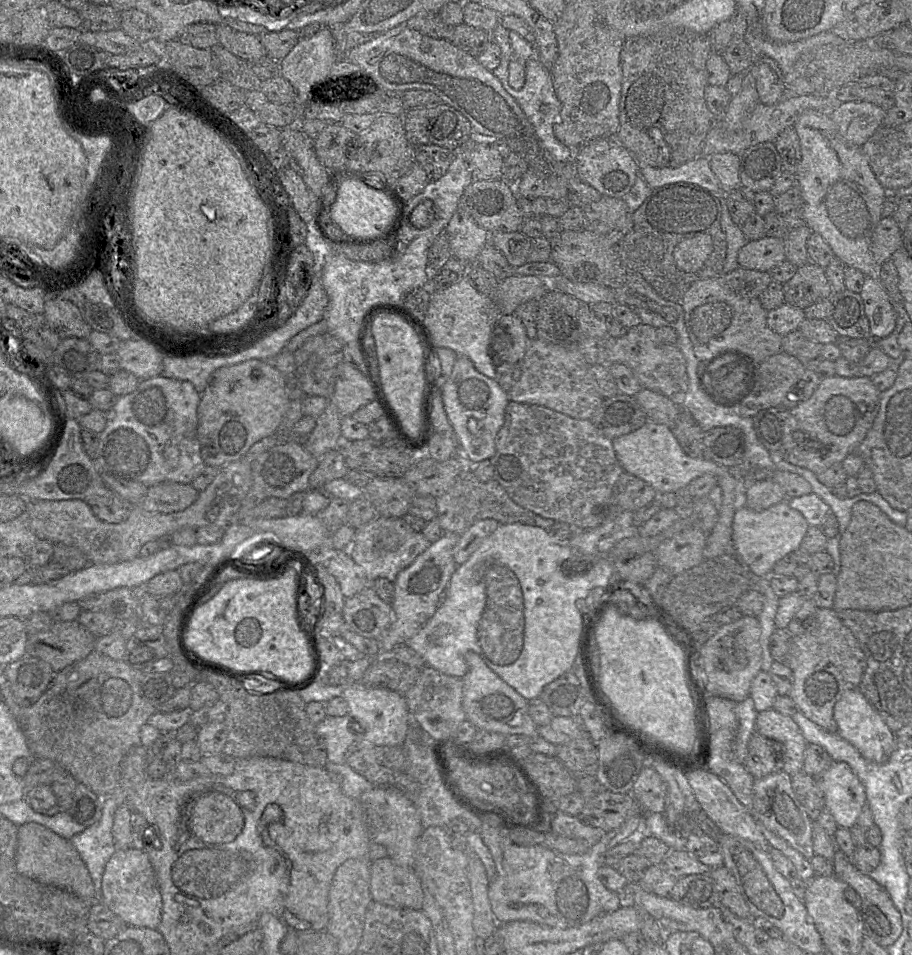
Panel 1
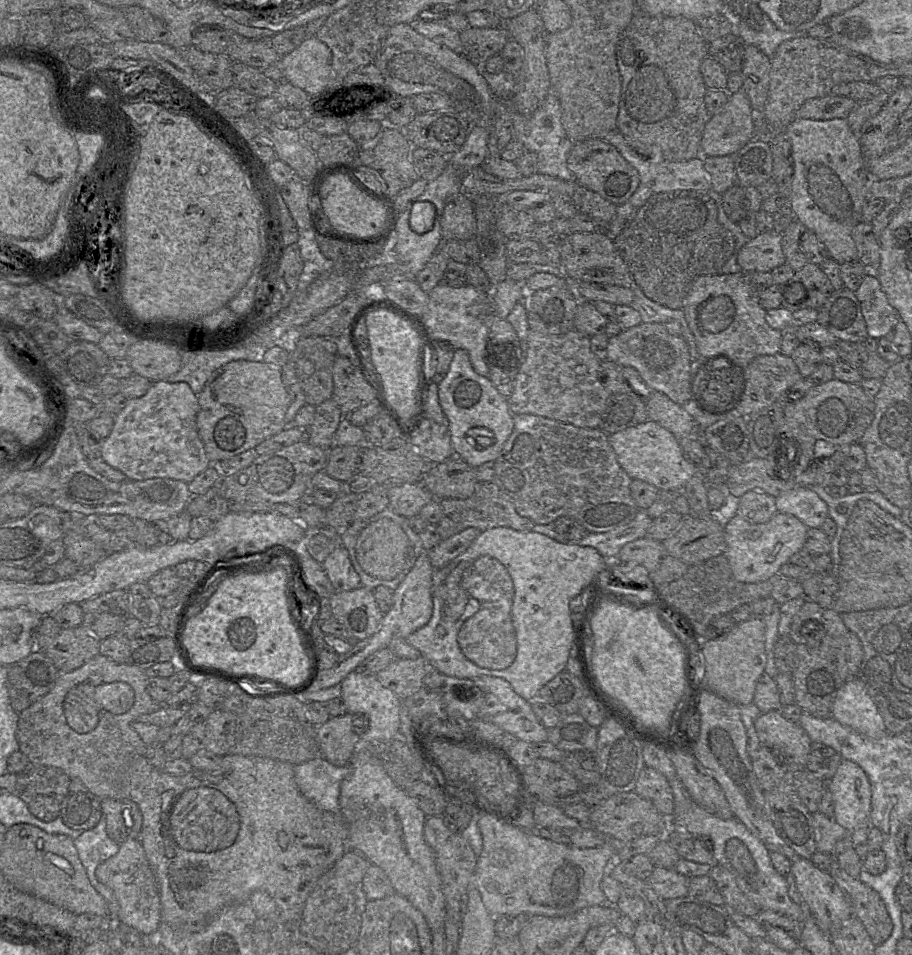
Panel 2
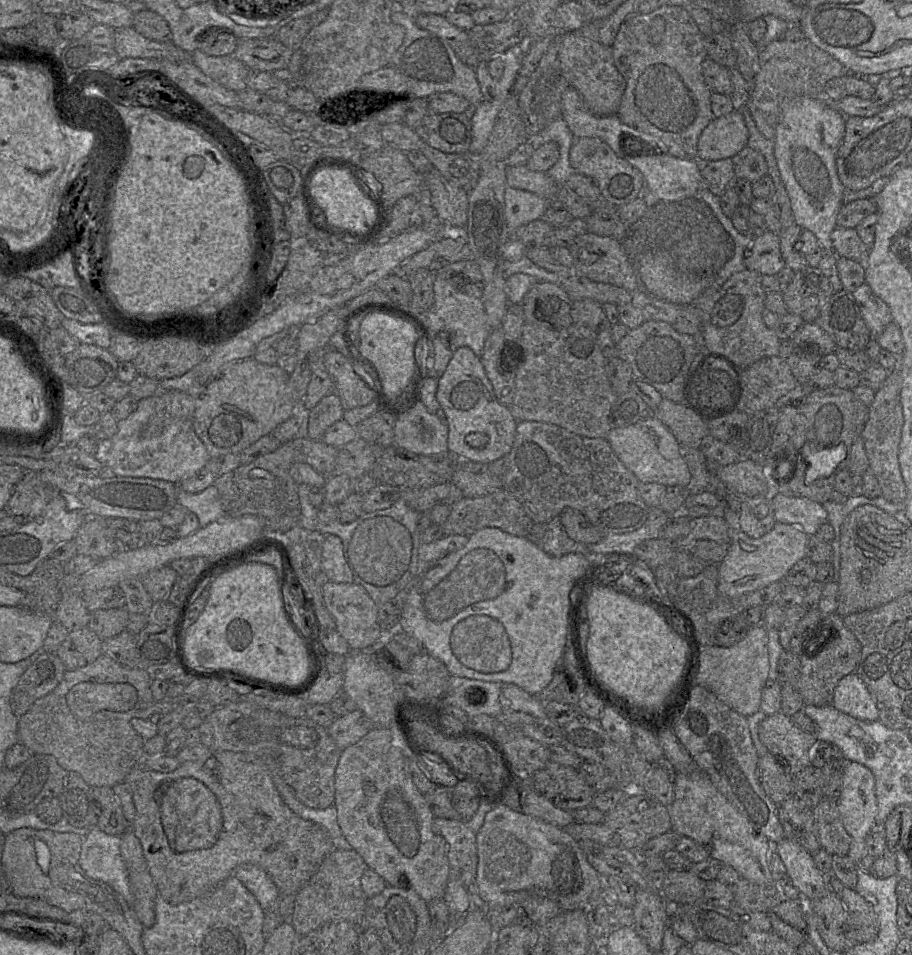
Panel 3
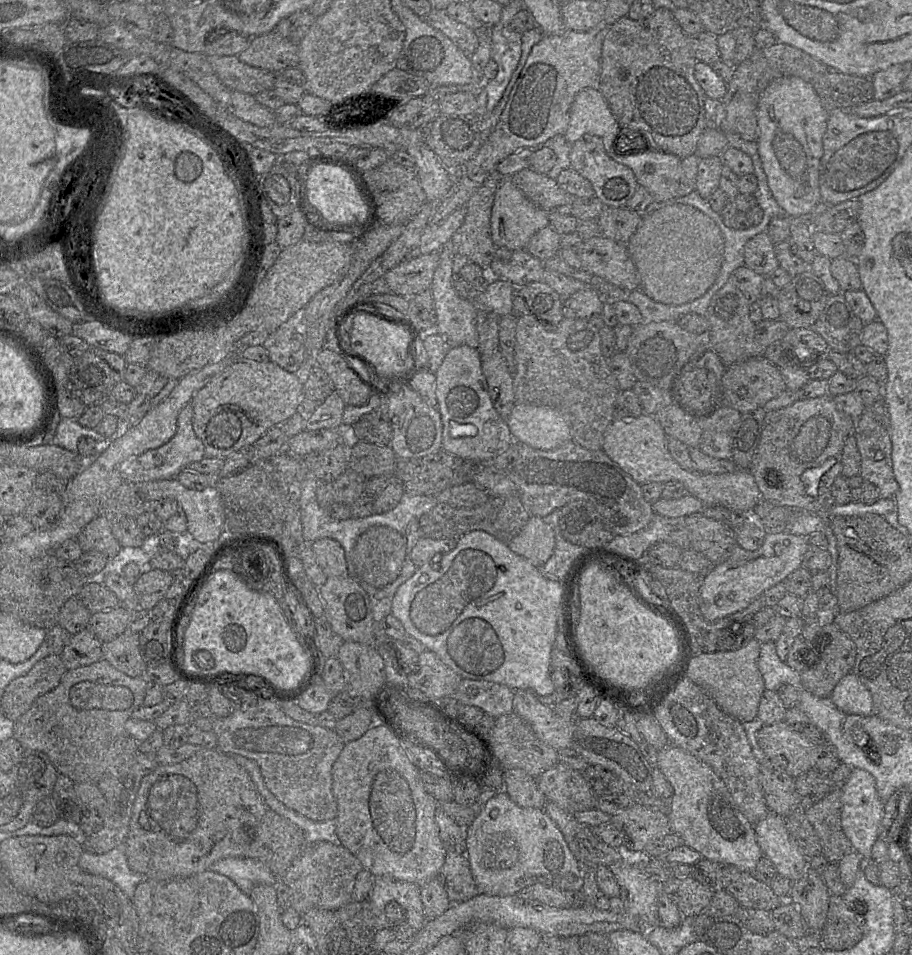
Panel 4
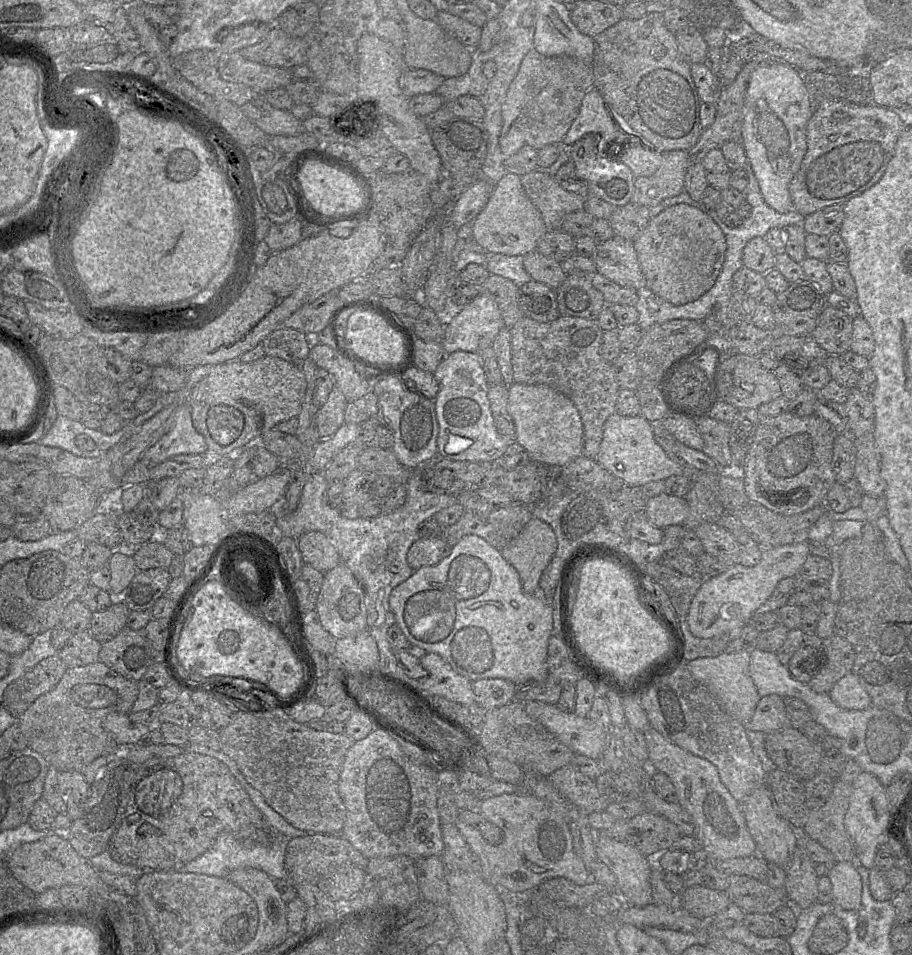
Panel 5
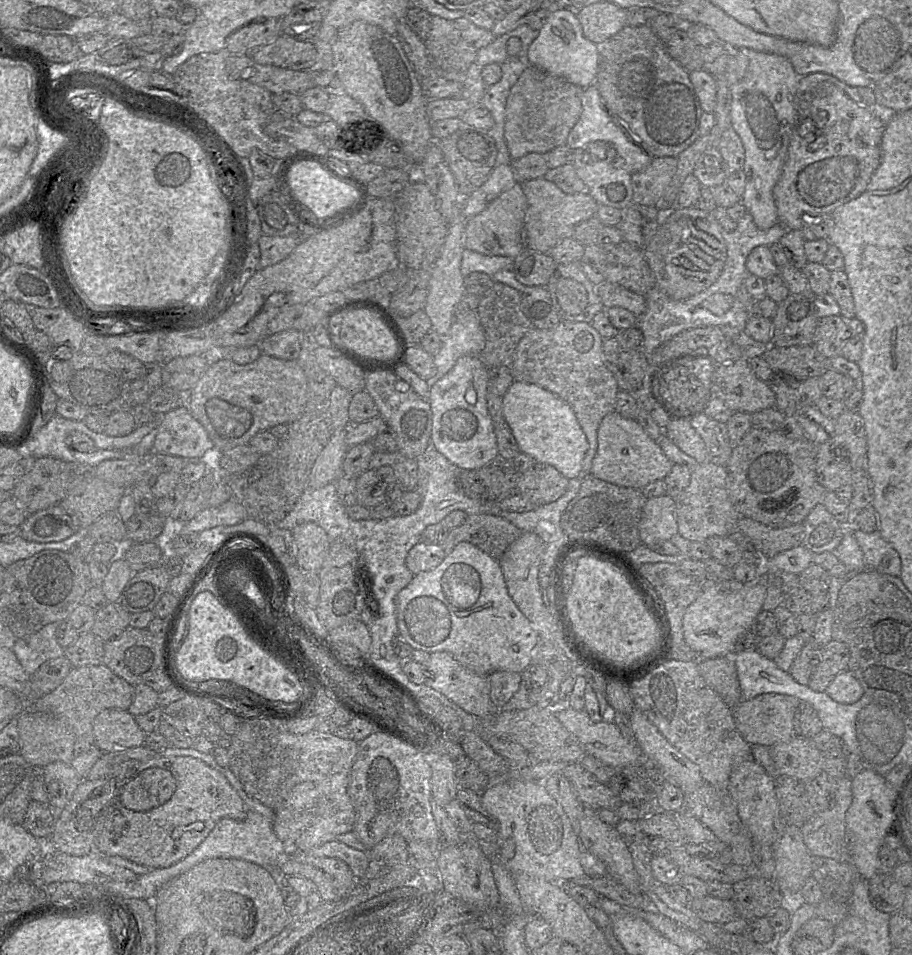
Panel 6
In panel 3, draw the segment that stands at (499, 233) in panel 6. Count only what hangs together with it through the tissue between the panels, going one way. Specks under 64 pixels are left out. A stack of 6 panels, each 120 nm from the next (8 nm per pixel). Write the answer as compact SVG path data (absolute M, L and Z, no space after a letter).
M507 186L505 190L504 221L508 237L514 237L521 226L541 219L548 200L518 188Z

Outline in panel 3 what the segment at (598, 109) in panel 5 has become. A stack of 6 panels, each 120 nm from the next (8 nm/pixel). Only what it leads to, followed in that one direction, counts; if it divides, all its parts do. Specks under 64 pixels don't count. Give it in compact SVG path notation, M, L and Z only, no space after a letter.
M569 86L562 94L562 115L574 138L598 137L606 142L616 155L623 153L621 138L627 143L630 139L647 139L636 129L625 125L617 114L596 116L584 107L576 88Z

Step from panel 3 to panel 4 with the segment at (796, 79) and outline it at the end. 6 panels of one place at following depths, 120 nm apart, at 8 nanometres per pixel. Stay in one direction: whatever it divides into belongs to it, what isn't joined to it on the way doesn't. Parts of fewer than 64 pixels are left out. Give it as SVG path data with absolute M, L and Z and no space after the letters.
M784 43L757 49L748 59L734 67L731 80L727 83L727 92L722 99L726 116L719 129L727 136L739 135L742 139L756 141L759 136L757 107L764 89L773 81L788 77L799 77L809 83L820 74L829 71L826 65L802 50Z

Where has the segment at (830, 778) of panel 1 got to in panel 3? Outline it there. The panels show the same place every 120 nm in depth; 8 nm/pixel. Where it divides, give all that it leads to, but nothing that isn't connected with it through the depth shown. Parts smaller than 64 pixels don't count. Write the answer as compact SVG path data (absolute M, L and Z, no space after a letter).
M846 762L842 769L842 785L838 798L840 819L853 841L865 841L869 833L877 828L877 800L875 778L866 766L857 762Z

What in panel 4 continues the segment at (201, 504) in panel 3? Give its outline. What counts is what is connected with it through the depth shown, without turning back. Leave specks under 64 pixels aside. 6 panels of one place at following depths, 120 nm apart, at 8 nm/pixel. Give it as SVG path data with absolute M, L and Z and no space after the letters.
M171 478L138 484L138 493L148 501L166 498L177 501L186 516L186 539L193 544L215 545L219 542L219 537L224 531L225 513L222 497L215 485L210 485L203 490L193 490L182 485L177 478Z

